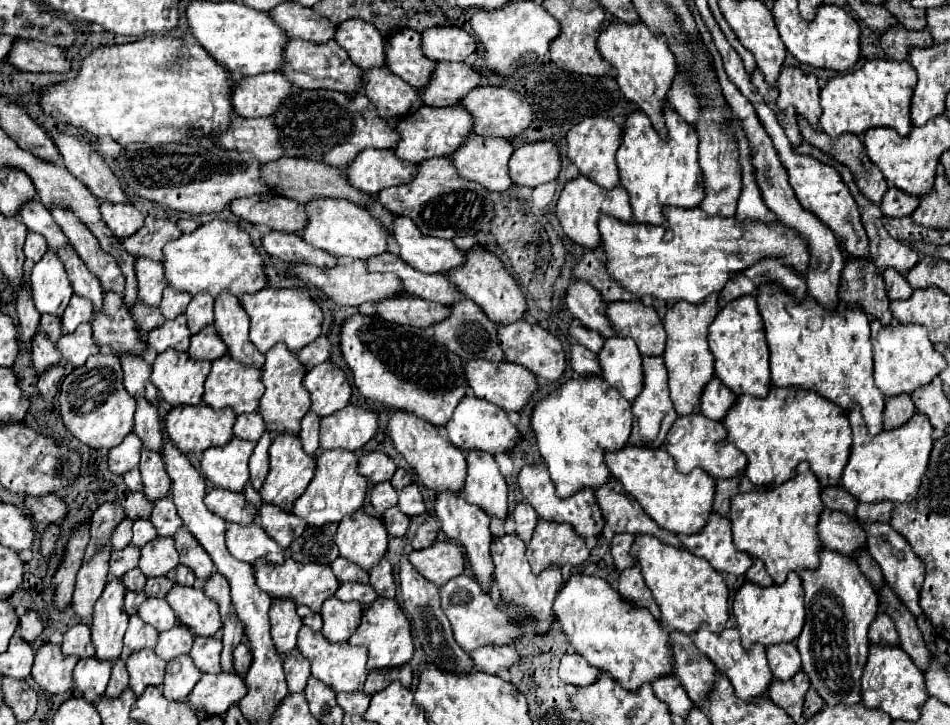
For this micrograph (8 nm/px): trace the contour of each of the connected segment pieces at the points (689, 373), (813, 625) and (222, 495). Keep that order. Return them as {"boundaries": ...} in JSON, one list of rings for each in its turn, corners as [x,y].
{"boundaries":[[[[706,297],[702,303],[686,303],[678,301],[674,307],[668,309],[664,317],[666,329],[666,351],[664,361],[668,369],[668,385],[670,397],[674,401],[678,415],[688,415],[698,411],[698,399],[704,385],[714,375],[714,355],[708,349],[708,327],[718,313],[718,297]]],[[[820,549],[818,553],[820,565],[816,569],[798,571],[804,585],[804,607],[806,607],[806,623],[796,639],[798,651],[802,655],[802,669],[808,673],[812,687],[824,697],[828,705],[836,703],[858,703],[860,701],[860,677],[862,667],[868,655],[868,625],[878,613],[878,595],[866,583],[862,571],[858,571],[858,563],[852,557],[846,557],[838,551]]],[[[212,489],[206,495],[206,507],[218,513],[228,523],[250,525],[256,519],[256,509],[252,503],[244,499],[242,493],[226,491],[226,489]]]]}

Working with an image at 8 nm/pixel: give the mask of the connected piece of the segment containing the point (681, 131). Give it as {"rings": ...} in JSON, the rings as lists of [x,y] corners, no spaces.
{"rings":[[[664,103],[662,107],[668,137],[662,139],[652,127],[648,115],[640,109],[626,115],[622,127],[622,143],[616,153],[616,163],[620,171],[620,183],[630,195],[630,205],[634,211],[634,221],[638,223],[662,223],[662,207],[696,207],[702,201],[702,171],[698,167],[698,135],[694,127],[680,119],[680,115]]]}

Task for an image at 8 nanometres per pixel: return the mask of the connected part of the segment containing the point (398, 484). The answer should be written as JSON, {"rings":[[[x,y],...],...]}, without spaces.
{"rings":[[[396,469],[396,473],[394,473],[394,477],[390,479],[390,483],[400,491],[402,487],[406,487],[406,485],[410,485],[414,481],[414,477],[412,477],[412,473],[410,471],[406,471],[406,469]]]}

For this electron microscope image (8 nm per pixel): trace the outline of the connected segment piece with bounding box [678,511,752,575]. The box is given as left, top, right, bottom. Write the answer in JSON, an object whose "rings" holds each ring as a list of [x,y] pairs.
{"rings":[[[716,511],[710,513],[710,519],[702,531],[694,535],[678,535],[678,539],[690,553],[708,559],[710,565],[720,573],[726,571],[742,575],[752,565],[752,557],[734,547],[730,521]]]}

